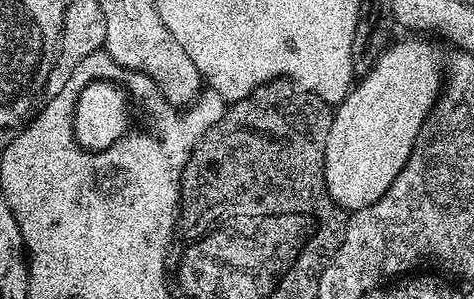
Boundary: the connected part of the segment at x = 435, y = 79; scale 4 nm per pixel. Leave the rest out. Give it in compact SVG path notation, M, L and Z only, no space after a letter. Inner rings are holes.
M421 36L407 37L407 41L387 47L372 71L361 74L350 94L334 109L332 131L328 131L324 151L324 175L328 195L341 209L368 207L392 187L392 179L408 163L416 135L420 135L420 127L442 92L443 58L438 58L437 51L418 38Z

